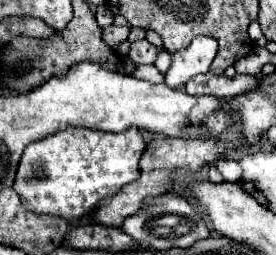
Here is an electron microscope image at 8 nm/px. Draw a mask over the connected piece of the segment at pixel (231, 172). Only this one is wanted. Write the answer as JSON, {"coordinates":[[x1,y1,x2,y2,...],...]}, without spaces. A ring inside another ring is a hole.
{"coordinates":[[219,160,219,162,217,162,217,170,225,176,227,182,237,182,237,180,241,180,241,176,243,176,241,166,239,166,235,160]]}

